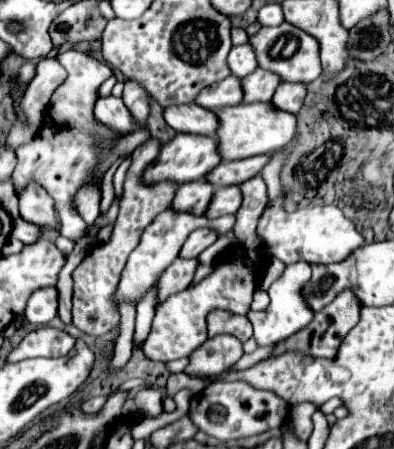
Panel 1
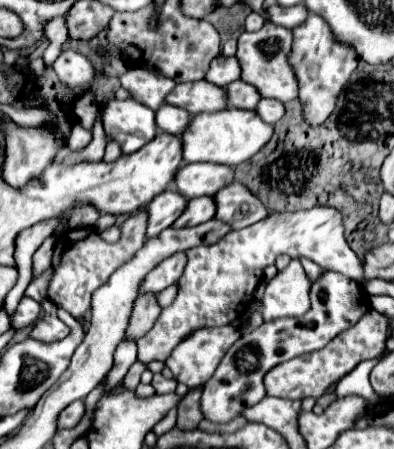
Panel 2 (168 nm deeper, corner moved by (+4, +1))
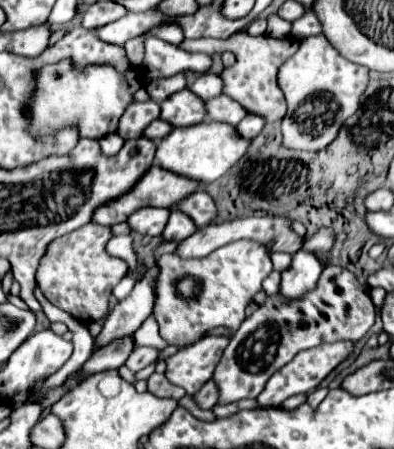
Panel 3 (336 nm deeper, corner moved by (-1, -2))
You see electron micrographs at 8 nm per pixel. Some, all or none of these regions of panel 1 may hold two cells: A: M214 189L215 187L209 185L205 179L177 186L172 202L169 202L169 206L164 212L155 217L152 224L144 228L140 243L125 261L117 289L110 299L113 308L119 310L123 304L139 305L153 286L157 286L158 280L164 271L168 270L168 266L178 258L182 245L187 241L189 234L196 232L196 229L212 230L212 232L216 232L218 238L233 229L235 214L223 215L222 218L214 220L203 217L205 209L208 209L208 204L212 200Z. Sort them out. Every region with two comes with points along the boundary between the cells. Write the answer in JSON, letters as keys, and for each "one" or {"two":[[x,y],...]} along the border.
{"A":{"two":[[168,207],[174,211],[186,211],[193,215],[202,216]]}}

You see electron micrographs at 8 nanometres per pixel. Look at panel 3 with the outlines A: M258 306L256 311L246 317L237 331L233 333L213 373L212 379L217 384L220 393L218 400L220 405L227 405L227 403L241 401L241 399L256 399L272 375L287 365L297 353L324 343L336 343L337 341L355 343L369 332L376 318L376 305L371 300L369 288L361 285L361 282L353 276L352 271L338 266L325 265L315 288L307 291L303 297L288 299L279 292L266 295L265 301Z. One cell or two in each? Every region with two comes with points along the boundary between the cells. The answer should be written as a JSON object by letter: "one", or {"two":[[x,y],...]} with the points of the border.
{"A":"one"}

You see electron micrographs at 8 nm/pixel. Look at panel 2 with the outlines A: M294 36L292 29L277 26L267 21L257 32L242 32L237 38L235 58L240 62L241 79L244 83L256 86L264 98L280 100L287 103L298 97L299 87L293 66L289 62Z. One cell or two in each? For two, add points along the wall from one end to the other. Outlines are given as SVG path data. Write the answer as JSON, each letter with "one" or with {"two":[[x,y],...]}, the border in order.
{"A":"one"}

